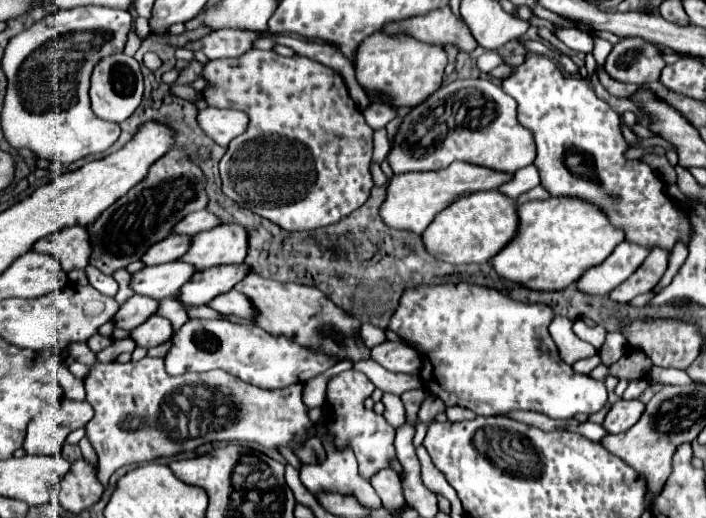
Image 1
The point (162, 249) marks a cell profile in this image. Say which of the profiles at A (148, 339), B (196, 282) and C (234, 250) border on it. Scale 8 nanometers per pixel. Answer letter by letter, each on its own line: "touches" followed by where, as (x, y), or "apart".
A: apart
B: apart
C: touches (189, 247)

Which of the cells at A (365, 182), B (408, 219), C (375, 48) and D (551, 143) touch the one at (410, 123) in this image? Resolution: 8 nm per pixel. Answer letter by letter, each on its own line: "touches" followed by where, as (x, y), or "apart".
A: apart
B: touches (455, 161)
C: touches (431, 93)
D: touches (520, 122)

